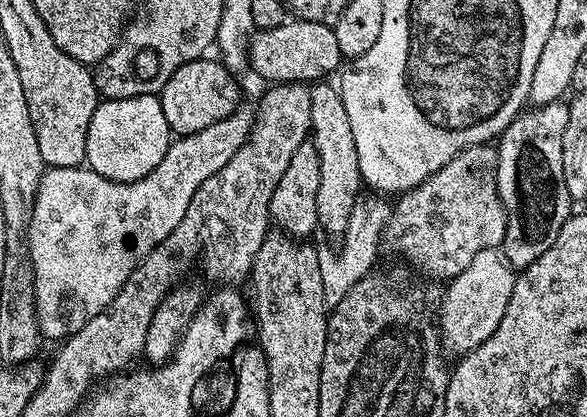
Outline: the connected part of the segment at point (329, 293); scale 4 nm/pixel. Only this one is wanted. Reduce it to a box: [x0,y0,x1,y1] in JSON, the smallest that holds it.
[317,195,393,306]

